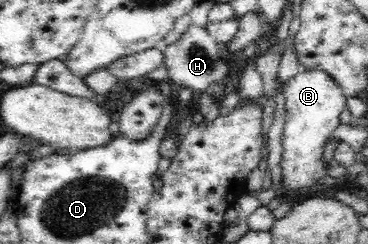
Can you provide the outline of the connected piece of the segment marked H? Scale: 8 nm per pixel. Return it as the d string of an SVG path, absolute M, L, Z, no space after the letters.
M191 24L177 39L164 48L164 63L168 78L191 91L205 92L211 84L223 84L229 76L229 63L221 56L221 50L206 28Z

